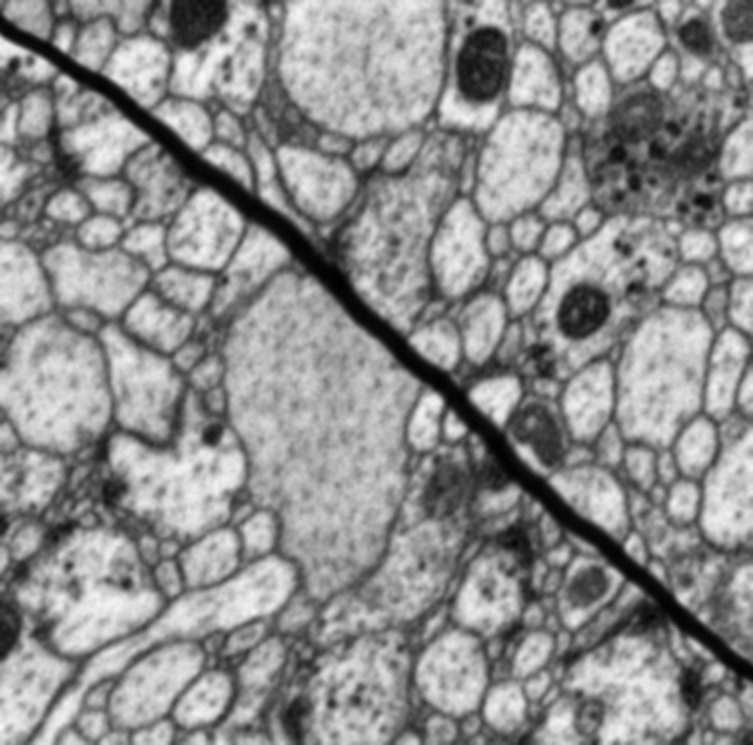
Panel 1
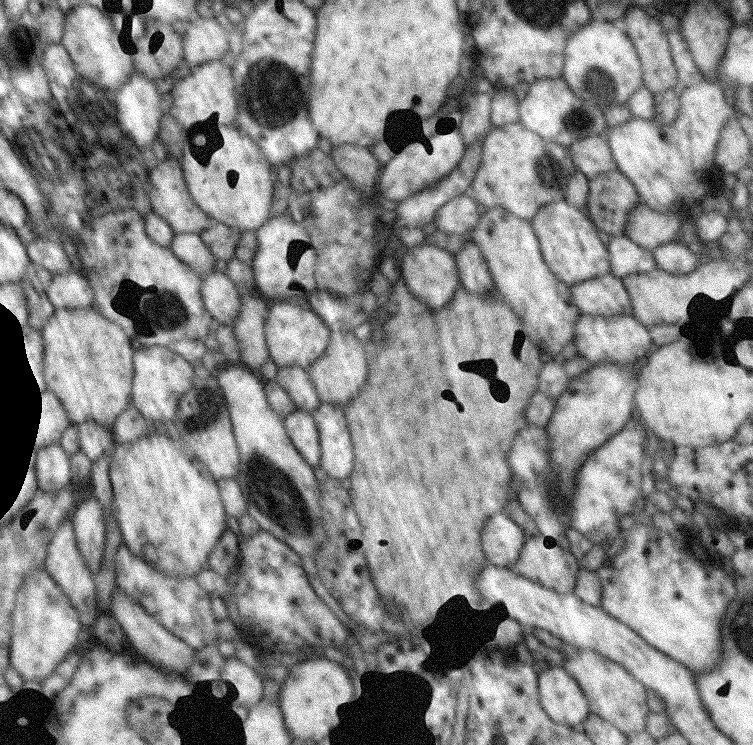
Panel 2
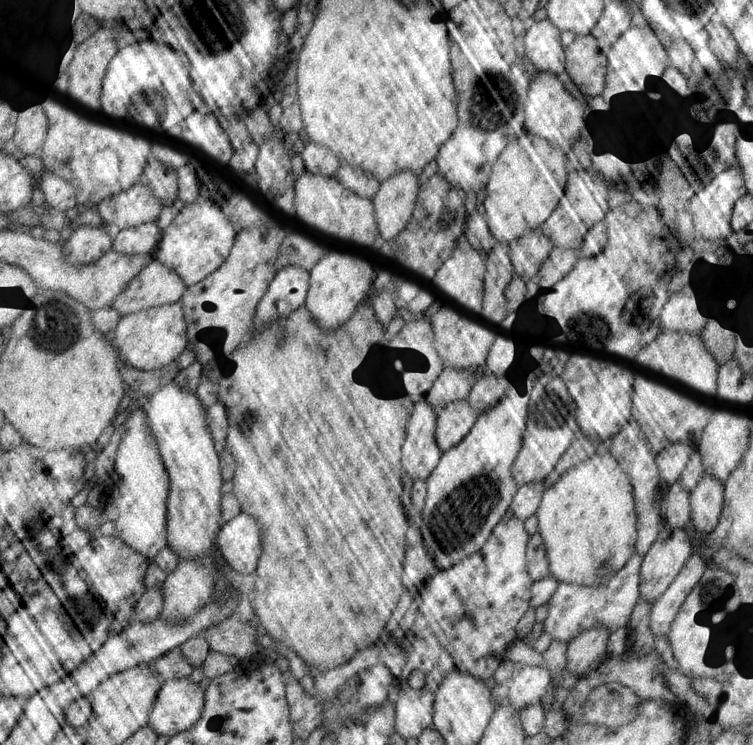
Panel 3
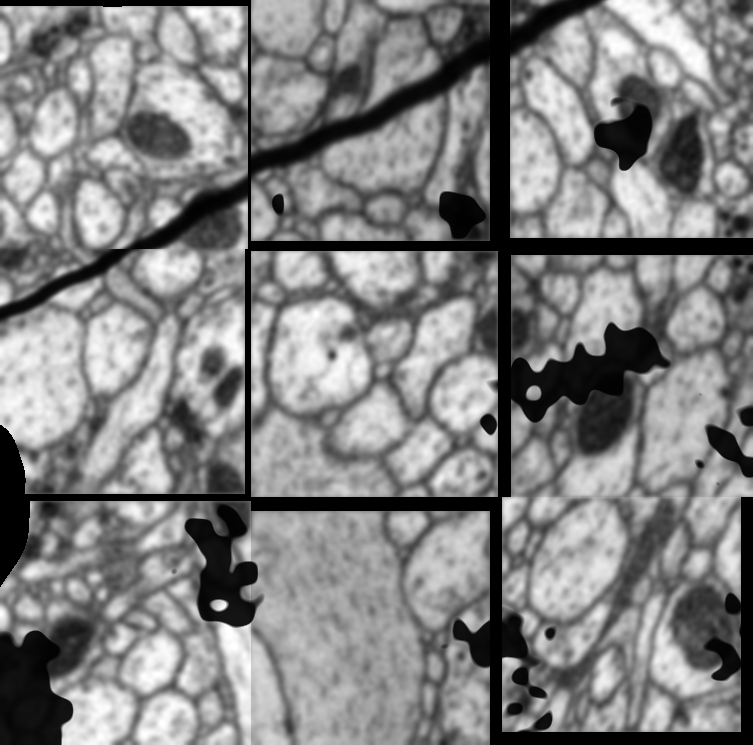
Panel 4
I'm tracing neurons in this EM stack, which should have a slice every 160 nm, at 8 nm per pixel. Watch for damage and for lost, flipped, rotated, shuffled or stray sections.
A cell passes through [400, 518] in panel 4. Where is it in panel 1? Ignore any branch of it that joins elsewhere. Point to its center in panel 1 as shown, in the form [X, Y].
[424, 418]

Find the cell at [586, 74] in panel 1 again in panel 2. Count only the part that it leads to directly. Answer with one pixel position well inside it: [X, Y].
[138, 103]

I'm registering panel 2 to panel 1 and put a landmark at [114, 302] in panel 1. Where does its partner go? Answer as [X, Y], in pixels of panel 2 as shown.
[655, 316]

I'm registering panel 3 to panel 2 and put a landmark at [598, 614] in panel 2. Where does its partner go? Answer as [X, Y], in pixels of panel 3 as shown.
[149, 619]

